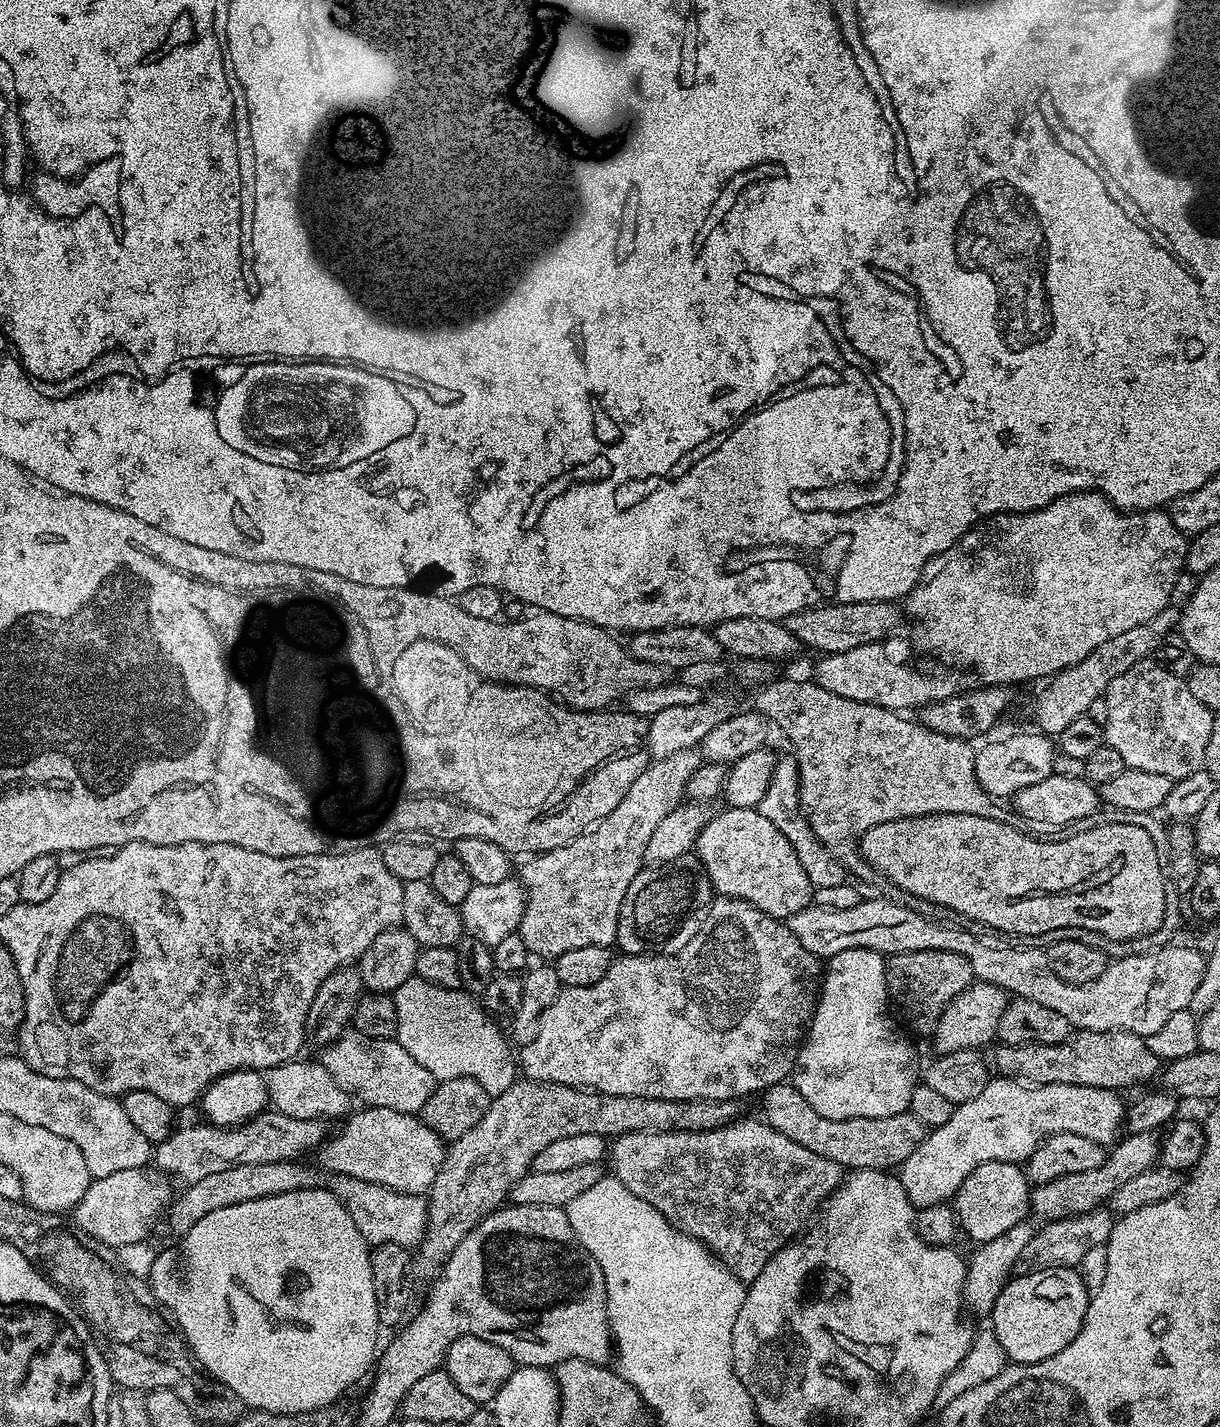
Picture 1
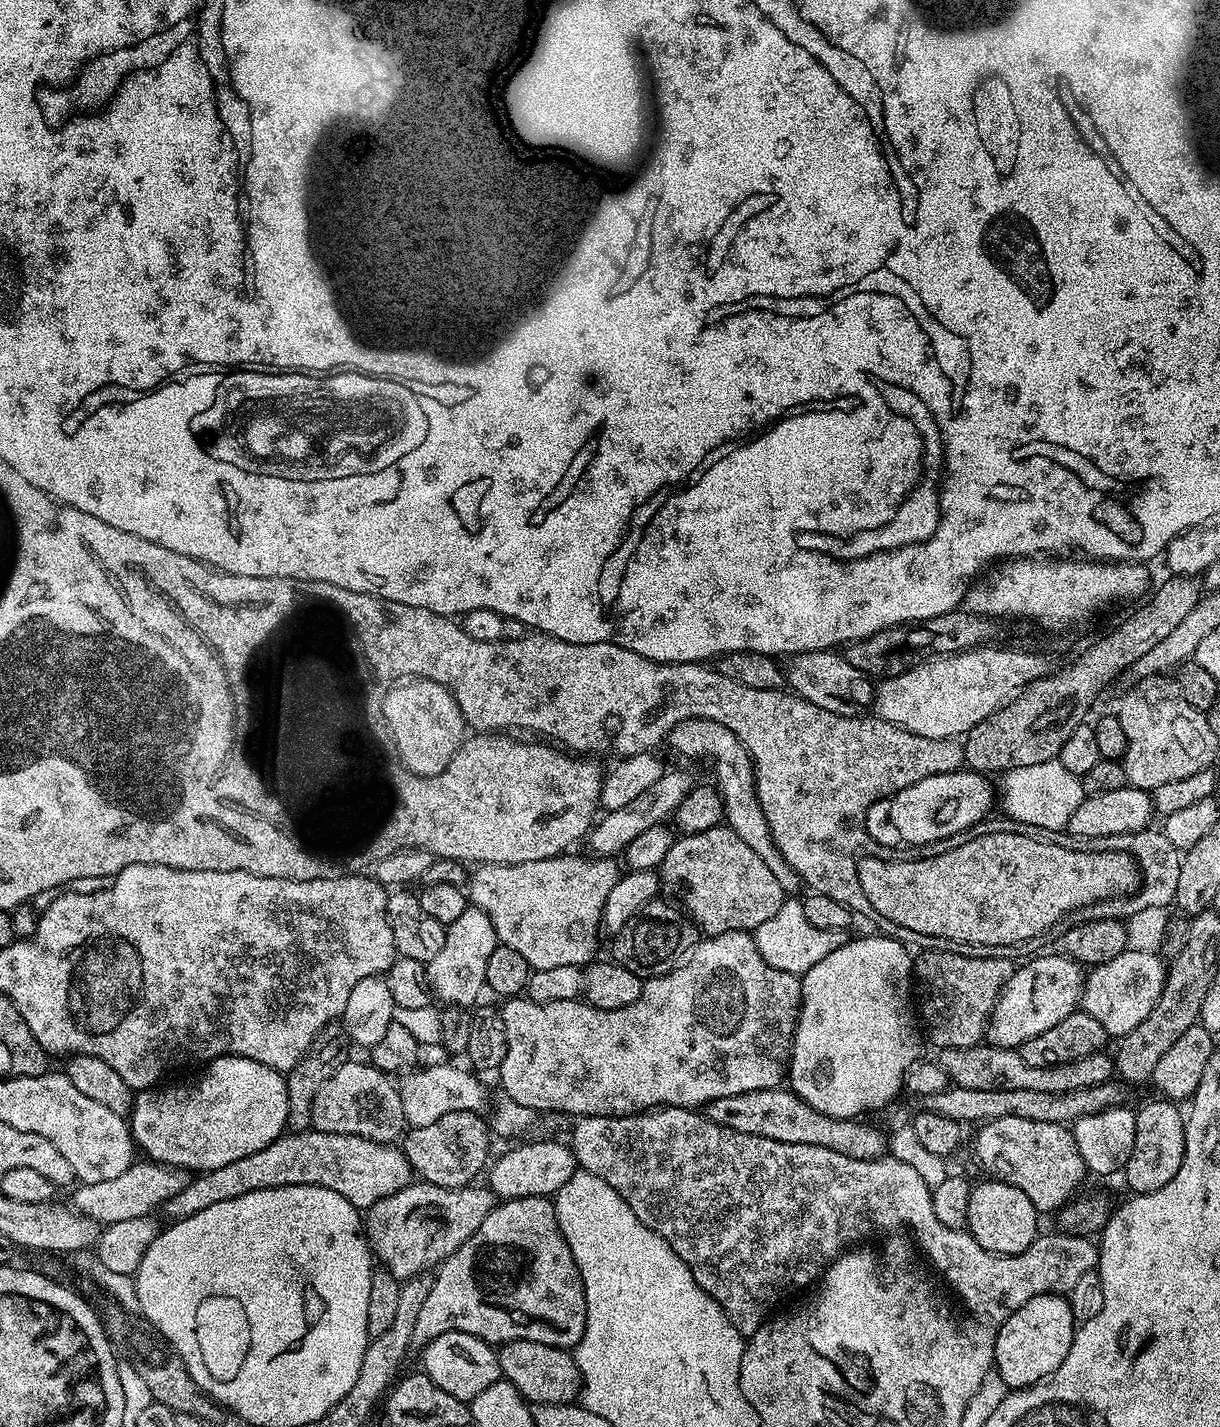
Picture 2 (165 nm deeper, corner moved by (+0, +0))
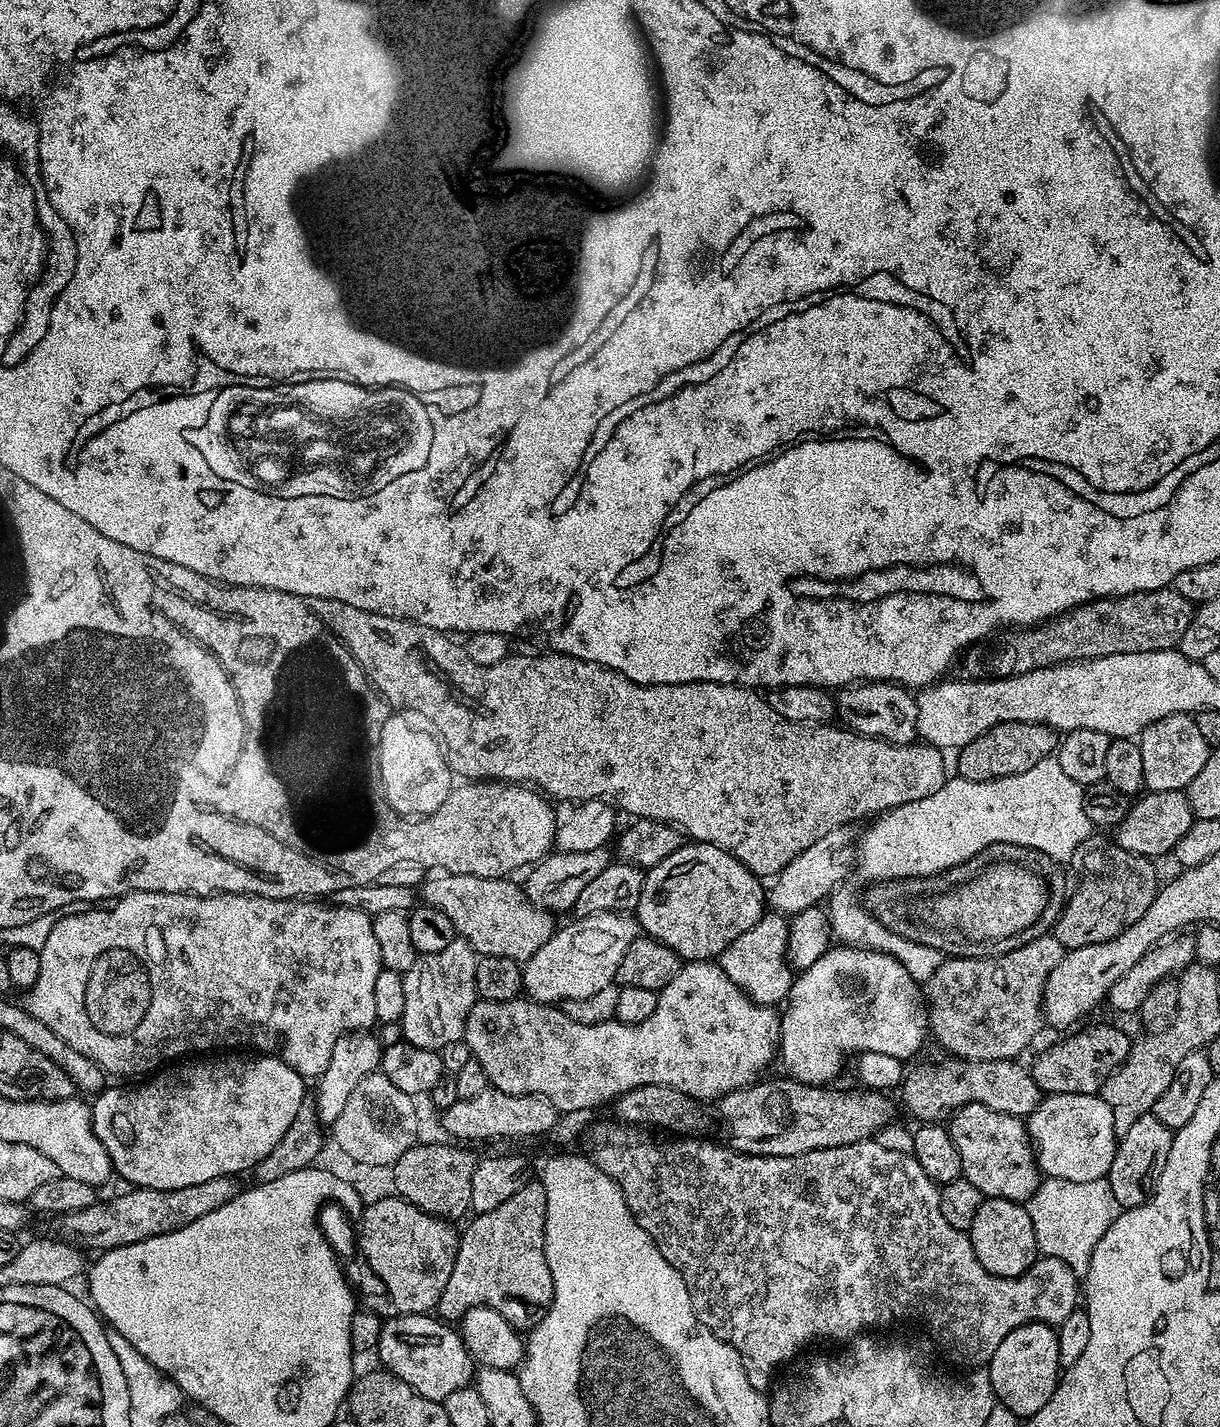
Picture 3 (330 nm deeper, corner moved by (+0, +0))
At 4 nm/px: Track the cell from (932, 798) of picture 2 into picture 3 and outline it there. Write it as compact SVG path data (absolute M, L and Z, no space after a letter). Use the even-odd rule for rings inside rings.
M847 824L830 830L818 842L806 846L788 865L771 877L766 888L766 904L771 911L790 918L795 912L817 907L833 890L839 889L844 880L844 867L849 867L850 853L854 848L854 832Z

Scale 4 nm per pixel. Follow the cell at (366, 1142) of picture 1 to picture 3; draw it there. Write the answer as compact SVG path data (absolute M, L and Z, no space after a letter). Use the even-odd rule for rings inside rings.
M236 1176L210 1178L210 1182L198 1182L198 1186L182 1186L182 1190L154 1190L132 1186L124 1190L128 1192L114 1197L113 1200L101 1199L86 1206L86 1210L65 1212L55 1221L55 1235L81 1250L130 1246L146 1238L182 1230L182 1226L190 1226L190 1222L218 1210L218 1206L226 1206L226 1202L233 1200L242 1191L242 1184L238 1181Z

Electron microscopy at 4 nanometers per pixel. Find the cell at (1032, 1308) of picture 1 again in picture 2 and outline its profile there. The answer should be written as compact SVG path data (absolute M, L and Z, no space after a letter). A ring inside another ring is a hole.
M1051 1292L1030 1298L1026 1306L1018 1306L1018 1310L1014 1310L1014 1314L1010 1314L1010 1318L995 1329L995 1372L1012 1390L1028 1388L1039 1380L1045 1380L1058 1370L1058 1366L1062 1366L1062 1358L1070 1354L1077 1327L1074 1314L1063 1295Z

